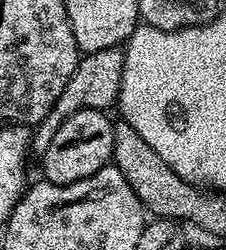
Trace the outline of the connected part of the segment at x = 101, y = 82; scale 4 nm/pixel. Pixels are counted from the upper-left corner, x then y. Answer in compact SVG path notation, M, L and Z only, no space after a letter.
M104 48L103 51L86 53L76 67L75 74L68 80L67 86L56 100L55 107L42 121L37 122L32 130L31 149L37 155L44 155L47 147L51 147L51 139L55 139L55 131L70 115L81 110L99 109L108 110L117 102L118 92L122 85L123 63L125 62L124 52L119 48Z

